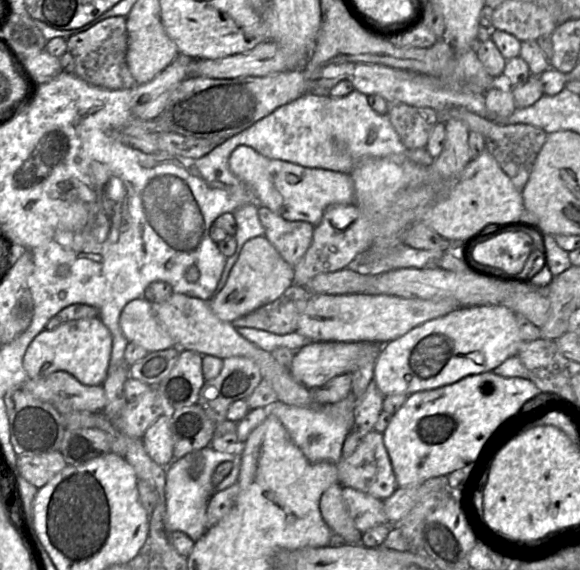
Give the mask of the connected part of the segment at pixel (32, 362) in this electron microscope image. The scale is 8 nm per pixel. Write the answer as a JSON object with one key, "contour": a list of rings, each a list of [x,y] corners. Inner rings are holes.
{"contour":[[[99,317],[72,320],[52,330],[43,330],[27,347],[23,367],[29,379],[45,379],[62,371],[85,386],[103,384],[112,351],[112,335]]]}

